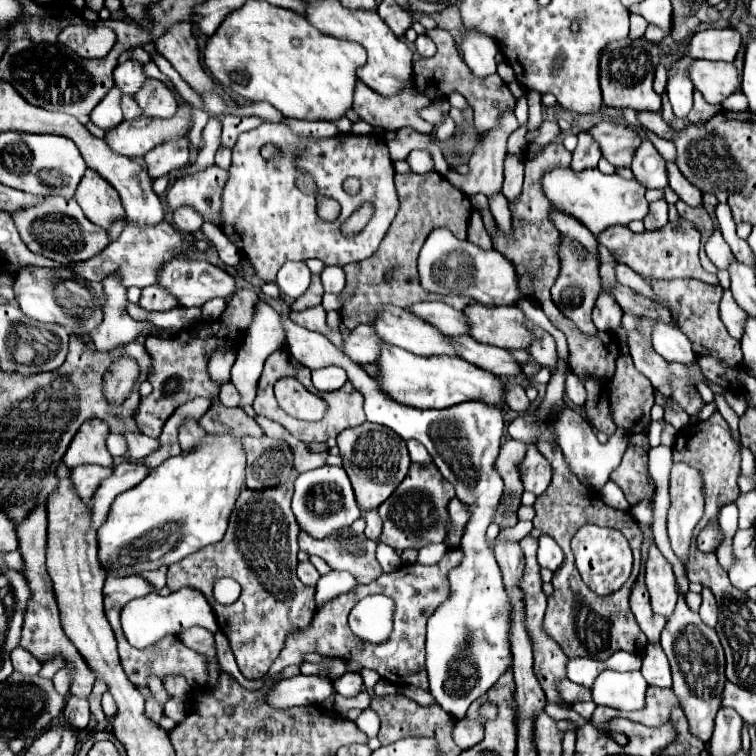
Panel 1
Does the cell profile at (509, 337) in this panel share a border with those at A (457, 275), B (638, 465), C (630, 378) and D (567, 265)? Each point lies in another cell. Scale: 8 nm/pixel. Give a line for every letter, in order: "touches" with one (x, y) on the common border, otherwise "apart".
A: touches (492, 306)
B: apart
C: apart
D: apart

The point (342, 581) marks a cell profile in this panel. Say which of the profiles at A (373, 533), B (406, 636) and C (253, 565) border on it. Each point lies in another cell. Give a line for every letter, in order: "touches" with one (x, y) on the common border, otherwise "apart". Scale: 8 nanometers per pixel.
A: apart
B: touches (337, 596)
C: touches (314, 598)

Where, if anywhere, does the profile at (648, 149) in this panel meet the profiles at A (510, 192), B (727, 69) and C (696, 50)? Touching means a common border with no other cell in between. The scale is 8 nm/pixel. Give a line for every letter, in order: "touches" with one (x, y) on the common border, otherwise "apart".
A: apart
B: apart
C: apart

